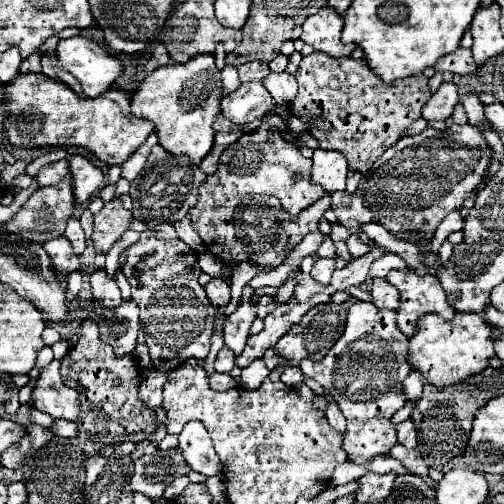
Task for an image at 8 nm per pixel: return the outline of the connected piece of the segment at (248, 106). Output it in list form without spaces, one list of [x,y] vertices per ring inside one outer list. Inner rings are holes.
[[[259,82],[241,84],[239,90],[221,100],[221,112],[235,124],[253,122],[277,108],[277,100]]]

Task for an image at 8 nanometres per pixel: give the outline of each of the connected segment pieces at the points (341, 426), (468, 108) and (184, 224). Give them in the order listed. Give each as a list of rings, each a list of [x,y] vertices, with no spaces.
[[[329,402],[327,420],[329,420],[329,424],[331,424],[335,430],[339,430],[339,432],[345,432],[345,430],[347,430],[347,428],[345,428],[345,418],[343,418],[343,414],[341,414],[341,410],[339,410],[339,406],[337,406],[335,402]]]
[[[467,92],[467,94],[461,94],[461,98],[459,98],[459,104],[465,108],[465,112],[467,112],[467,116],[469,116],[469,122],[473,124],[473,126],[487,126],[487,118],[485,118],[485,114],[483,114],[483,104],[479,102],[479,98],[477,98],[477,94],[473,94],[473,92]]]
[[[183,218],[183,220],[175,222],[173,226],[175,226],[175,230],[177,230],[177,236],[179,236],[183,242],[187,242],[187,246],[189,246],[193,252],[203,252],[203,250],[205,250],[205,244],[203,244],[203,240],[199,238],[199,234],[193,230],[189,218]]]

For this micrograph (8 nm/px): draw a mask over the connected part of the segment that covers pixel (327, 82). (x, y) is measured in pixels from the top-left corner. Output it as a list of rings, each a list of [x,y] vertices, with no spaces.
[[[313,52],[301,60],[301,70],[295,78],[299,90],[287,106],[293,116],[301,118],[305,132],[319,142],[321,150],[337,150],[347,158],[347,192],[357,190],[359,180],[373,162],[405,136],[409,124],[421,118],[421,108],[431,98],[423,74],[385,84],[375,78],[363,58],[327,58]]]

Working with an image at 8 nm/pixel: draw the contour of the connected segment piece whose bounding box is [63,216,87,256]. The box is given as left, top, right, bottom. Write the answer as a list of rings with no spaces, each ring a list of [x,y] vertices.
[[[69,218],[67,220],[67,228],[65,228],[65,234],[63,234],[69,242],[71,242],[71,246],[73,246],[73,252],[79,256],[83,250],[85,250],[85,234],[83,234],[83,228],[81,228],[81,224],[79,224],[79,220],[77,218]]]

